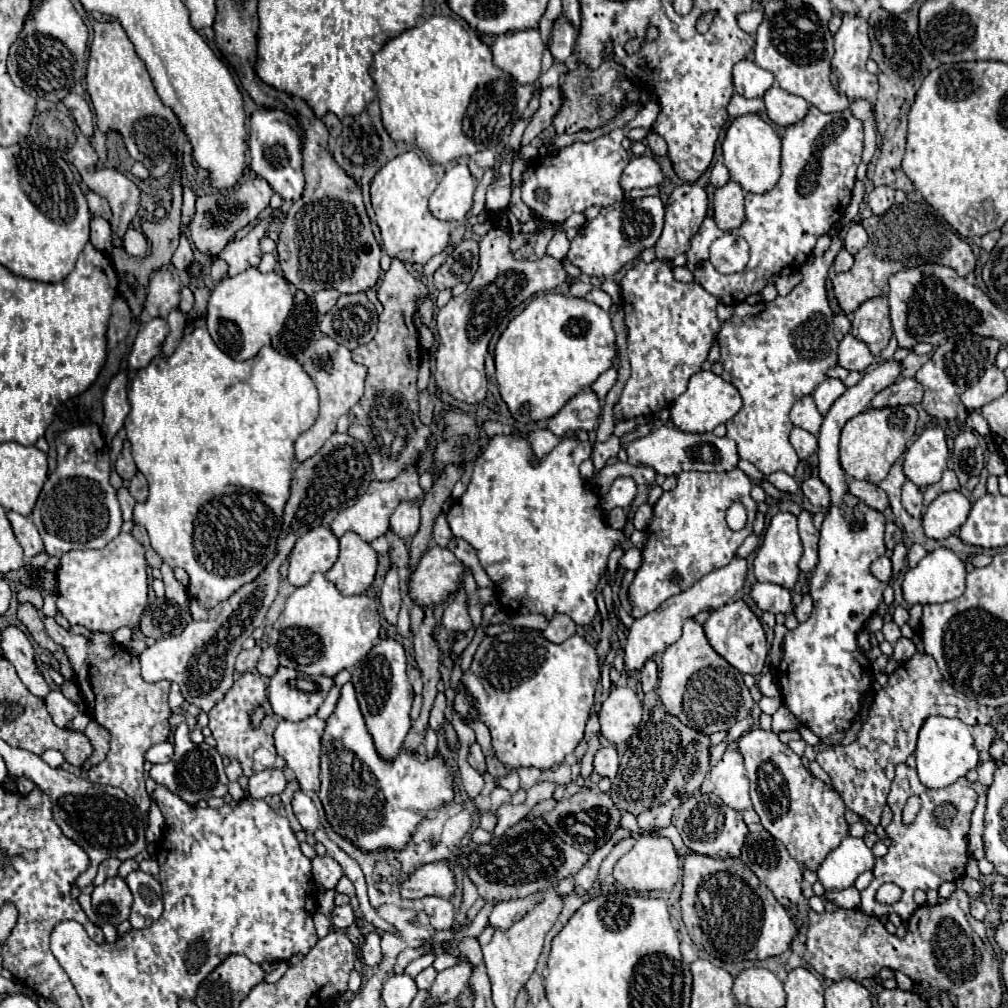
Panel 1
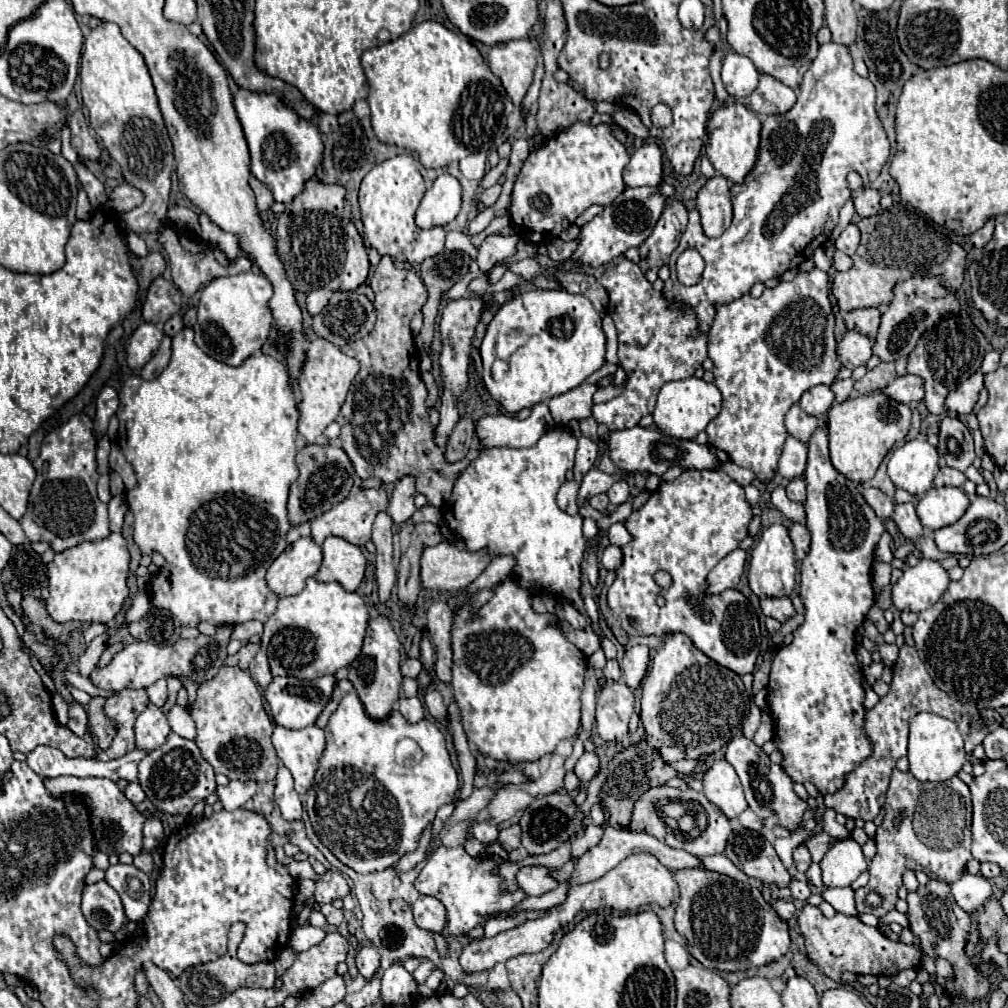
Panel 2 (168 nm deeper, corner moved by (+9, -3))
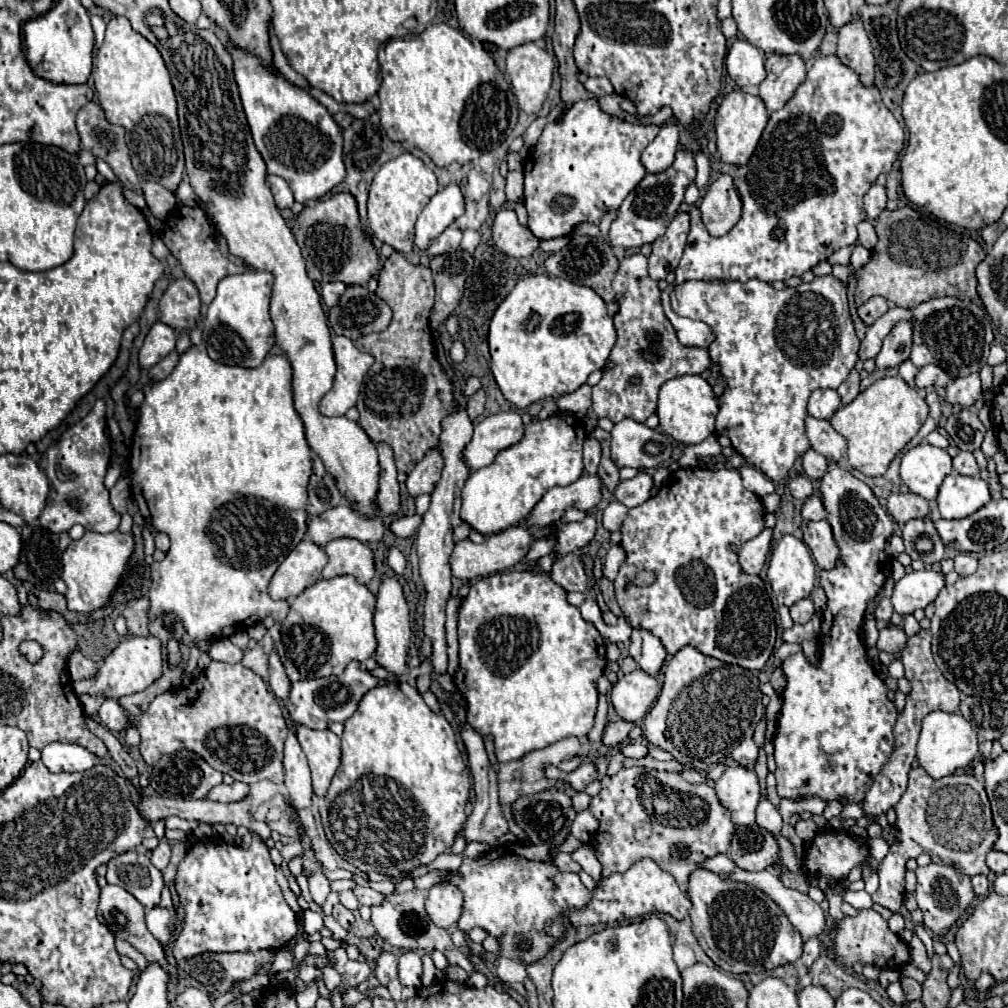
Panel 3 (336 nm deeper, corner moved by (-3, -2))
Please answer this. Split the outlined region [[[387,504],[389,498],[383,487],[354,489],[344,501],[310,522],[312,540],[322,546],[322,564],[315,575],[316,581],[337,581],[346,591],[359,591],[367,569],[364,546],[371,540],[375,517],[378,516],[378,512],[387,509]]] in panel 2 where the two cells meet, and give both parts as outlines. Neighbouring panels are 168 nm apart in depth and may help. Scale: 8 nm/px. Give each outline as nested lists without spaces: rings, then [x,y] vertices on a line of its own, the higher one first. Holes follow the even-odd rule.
[[[383,487],[380,489],[354,489],[354,492],[344,501],[337,503],[332,509],[310,522],[312,540],[318,545],[322,545],[326,537],[336,536],[364,548],[366,543],[371,540],[375,517],[378,516],[378,512],[387,509],[387,504],[389,504],[389,498]]]
[[[336,536],[326,537],[321,546],[322,564],[315,575],[316,581],[337,581],[346,591],[359,591],[367,569],[364,548]]]

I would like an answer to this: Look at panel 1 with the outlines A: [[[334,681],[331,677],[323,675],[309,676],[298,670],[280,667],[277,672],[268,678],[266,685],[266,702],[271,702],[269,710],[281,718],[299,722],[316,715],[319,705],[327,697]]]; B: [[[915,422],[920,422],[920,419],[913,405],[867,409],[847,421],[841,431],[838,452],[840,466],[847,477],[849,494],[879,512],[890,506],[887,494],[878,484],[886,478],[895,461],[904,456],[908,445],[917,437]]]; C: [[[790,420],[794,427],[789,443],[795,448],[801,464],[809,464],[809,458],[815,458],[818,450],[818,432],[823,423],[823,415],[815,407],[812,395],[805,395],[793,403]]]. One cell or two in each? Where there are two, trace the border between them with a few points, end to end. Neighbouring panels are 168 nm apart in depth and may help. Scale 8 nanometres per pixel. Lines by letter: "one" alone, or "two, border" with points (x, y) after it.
A: one
B: two, border (847, 478), (849, 476), (864, 479), (877, 485)
C: two, border (794, 426), (798, 425), (817, 435)

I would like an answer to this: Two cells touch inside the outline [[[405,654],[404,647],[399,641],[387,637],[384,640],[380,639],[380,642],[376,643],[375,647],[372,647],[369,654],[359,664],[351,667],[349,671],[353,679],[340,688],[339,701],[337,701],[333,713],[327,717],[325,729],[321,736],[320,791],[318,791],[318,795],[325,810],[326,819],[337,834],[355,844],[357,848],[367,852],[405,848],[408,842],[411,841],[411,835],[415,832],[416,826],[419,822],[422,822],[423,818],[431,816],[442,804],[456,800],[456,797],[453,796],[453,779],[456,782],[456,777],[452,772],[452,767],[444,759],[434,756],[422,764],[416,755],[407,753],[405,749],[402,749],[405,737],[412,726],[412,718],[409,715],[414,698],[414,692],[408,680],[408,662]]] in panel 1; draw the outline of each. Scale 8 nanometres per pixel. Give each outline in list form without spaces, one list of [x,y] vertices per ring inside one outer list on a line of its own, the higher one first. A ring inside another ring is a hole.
[[[387,637],[384,640],[380,639],[369,654],[349,670],[353,677],[350,682],[355,687],[359,709],[365,719],[367,731],[373,739],[375,751],[386,761],[397,758],[412,726],[412,718],[409,715],[414,692],[408,680],[408,662],[405,654],[399,641]]]
[[[347,682],[340,688],[339,701],[333,713],[327,717],[321,736],[320,791],[318,791],[326,819],[337,834],[363,851],[401,850],[411,841],[411,835],[423,818],[431,816],[442,804],[456,800],[453,796],[453,779],[456,782],[452,767],[444,759],[436,756],[422,764],[416,755],[401,749],[397,758],[391,761],[380,758],[359,709],[355,687],[351,682]]]

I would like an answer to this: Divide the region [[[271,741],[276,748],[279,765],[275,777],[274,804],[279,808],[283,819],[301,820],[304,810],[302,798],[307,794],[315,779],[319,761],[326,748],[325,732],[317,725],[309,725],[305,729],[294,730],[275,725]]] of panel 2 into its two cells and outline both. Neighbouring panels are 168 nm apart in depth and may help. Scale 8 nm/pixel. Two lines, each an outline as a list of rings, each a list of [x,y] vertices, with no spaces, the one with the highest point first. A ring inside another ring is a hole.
[[[275,725],[271,741],[279,762],[292,773],[295,789],[304,798],[315,779],[319,761],[326,748],[325,732],[317,725],[294,730]]]
[[[279,762],[275,777],[274,804],[279,808],[283,819],[291,822],[301,820],[304,801],[295,789],[292,773],[281,762]]]

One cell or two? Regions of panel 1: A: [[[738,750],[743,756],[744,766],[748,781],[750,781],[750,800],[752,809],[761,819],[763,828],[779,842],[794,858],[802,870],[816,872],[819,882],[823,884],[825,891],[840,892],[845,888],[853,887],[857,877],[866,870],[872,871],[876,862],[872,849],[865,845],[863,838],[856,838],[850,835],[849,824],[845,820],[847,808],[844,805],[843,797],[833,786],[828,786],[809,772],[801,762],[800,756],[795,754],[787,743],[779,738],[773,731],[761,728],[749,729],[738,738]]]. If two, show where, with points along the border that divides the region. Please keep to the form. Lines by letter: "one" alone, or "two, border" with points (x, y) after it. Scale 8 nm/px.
A: two, border (849, 835), (823, 859), (816, 872)

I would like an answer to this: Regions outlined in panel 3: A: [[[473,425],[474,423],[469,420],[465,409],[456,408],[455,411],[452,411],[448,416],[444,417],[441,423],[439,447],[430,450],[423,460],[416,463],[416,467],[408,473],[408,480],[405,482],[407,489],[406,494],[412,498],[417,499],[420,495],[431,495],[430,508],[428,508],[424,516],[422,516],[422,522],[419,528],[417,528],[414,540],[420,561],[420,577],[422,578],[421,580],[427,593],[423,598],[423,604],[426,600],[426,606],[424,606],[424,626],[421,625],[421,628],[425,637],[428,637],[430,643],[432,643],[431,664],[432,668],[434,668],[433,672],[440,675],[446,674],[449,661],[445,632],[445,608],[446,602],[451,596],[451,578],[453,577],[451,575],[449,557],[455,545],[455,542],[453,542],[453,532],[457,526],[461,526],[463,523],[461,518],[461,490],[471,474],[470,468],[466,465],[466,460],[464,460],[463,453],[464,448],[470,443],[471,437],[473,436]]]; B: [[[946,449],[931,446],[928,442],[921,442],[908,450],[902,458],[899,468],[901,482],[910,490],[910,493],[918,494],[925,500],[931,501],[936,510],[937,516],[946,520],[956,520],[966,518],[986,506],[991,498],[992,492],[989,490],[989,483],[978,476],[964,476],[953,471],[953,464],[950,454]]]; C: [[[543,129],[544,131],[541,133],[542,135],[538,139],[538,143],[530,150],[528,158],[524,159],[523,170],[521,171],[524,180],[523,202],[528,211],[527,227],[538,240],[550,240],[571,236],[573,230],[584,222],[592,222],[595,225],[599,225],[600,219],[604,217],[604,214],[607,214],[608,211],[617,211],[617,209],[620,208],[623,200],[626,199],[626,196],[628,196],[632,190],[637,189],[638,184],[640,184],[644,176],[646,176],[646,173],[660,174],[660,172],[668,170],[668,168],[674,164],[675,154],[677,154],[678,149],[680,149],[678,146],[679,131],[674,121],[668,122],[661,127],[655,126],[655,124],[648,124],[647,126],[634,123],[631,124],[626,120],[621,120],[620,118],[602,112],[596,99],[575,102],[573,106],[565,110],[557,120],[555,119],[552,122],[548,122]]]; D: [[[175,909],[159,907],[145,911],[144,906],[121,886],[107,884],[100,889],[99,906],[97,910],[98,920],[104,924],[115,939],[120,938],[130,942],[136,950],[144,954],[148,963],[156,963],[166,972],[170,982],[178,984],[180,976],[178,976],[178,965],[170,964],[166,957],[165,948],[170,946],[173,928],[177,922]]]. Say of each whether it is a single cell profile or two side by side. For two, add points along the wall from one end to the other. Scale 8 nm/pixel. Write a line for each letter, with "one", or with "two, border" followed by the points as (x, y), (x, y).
A: two, border (439, 446), (443, 465), (431, 495)
B: two, border (952, 470), (941, 482), (933, 502)
C: two, border (661, 127), (640, 155), (641, 164), (647, 172)
D: two, border (145, 911), (144, 923), (147, 930), (164, 948)

